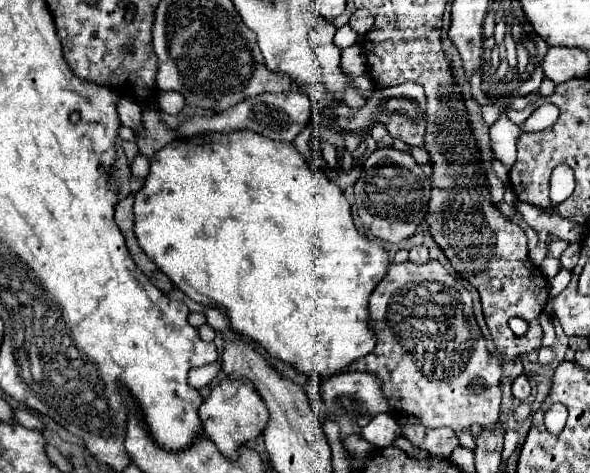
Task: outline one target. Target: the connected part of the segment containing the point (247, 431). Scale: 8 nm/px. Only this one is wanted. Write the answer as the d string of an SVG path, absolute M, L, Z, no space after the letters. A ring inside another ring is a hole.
M227 377L209 389L209 395L199 407L199 419L203 423L205 435L219 447L219 451L227 457L235 457L239 445L245 445L247 441L255 439L265 429L269 411L261 395L255 391L253 383L243 377Z

